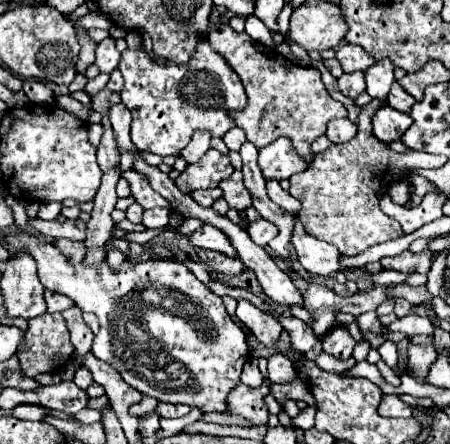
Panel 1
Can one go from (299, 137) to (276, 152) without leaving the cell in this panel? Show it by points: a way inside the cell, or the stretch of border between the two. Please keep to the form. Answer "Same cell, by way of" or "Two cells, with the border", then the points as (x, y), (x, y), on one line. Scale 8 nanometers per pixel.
Two cells, with the border (259, 149), (268, 147), (272, 142), (284, 137), (293, 146), (293, 151), (296, 151), (296, 154), (309, 165)

